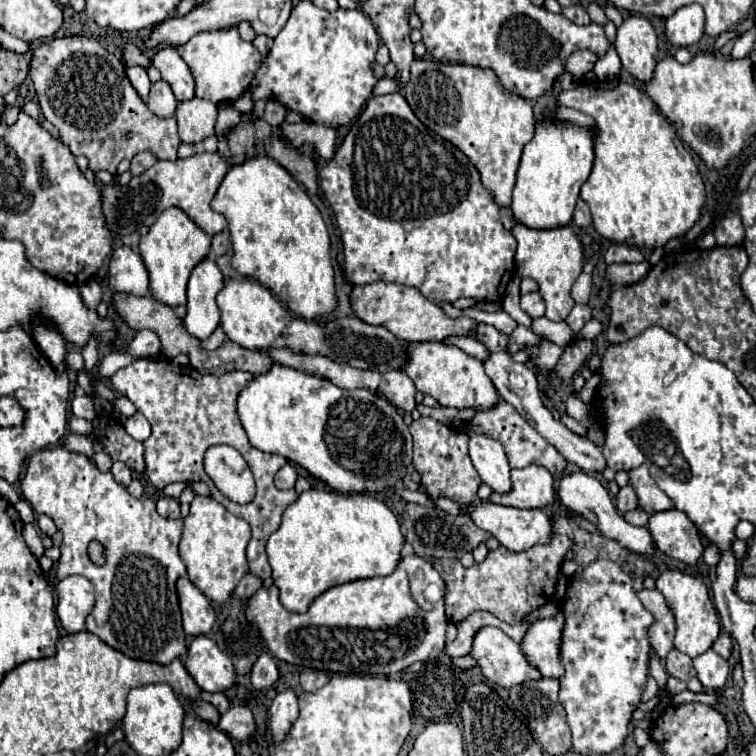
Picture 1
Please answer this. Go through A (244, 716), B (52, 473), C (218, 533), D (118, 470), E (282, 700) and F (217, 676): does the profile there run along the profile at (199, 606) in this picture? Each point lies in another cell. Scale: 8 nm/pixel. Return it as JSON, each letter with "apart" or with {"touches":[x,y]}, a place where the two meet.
{"A":"apart","B":{"touches":[179,605]},"C":{"touches":[199,590]},"D":"apart","E":"apart","F":{"touches":[200,636]}}

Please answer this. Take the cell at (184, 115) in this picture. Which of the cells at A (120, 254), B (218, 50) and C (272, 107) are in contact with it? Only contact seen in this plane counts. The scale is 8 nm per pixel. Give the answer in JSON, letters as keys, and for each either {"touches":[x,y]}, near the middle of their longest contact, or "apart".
{"A":"apart","B":{"touches":[206,99]},"C":"apart"}

